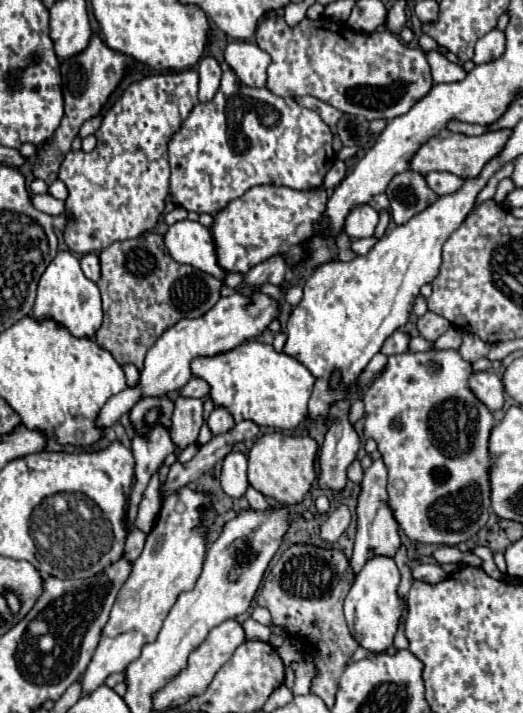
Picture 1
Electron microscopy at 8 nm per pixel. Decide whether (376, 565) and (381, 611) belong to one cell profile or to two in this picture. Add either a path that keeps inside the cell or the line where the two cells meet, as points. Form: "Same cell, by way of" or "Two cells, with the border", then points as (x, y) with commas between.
Same cell, by way of (374, 588)

